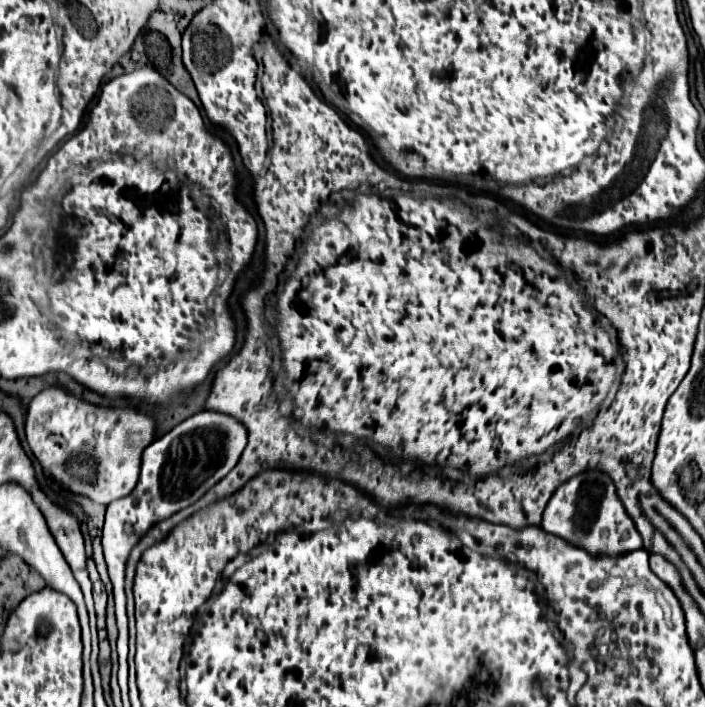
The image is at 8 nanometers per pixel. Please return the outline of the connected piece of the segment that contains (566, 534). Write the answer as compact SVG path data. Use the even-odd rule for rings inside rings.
M598 470L578 474L554 492L544 510L542 528L548 534L562 538L592 556L622 556L626 552L642 548L642 538L636 532L634 522L626 514L624 506L618 502L614 494L614 484L606 474Z

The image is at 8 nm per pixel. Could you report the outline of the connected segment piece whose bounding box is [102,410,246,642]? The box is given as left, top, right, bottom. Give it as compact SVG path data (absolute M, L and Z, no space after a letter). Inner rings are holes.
M198 412L178 426L174 426L168 434L154 440L142 456L142 474L132 494L126 498L114 500L108 504L106 522L102 528L102 548L104 560L108 566L110 582L114 584L114 602L120 632L120 642L126 642L126 594L124 594L124 570L132 548L140 542L140 538L158 522L170 518L178 510L194 504L200 496L204 496L216 482L220 482L240 460L242 450L246 448L246 428L238 424L238 420L218 414L218 412Z

